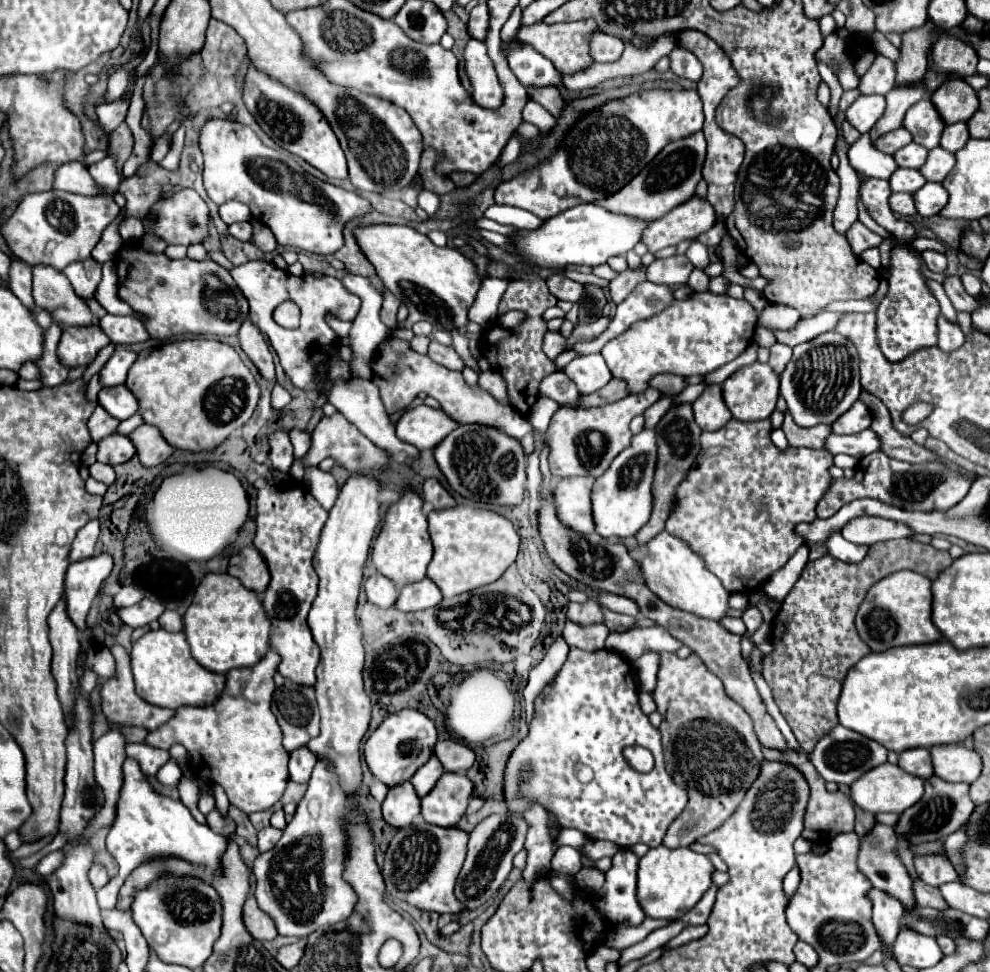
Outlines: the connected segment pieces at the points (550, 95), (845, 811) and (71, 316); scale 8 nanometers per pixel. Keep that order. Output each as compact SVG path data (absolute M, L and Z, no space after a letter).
M549 86L549 88L527 88L527 92L529 92L531 100L539 102L541 106L545 106L555 118L561 118L563 110L567 108L567 104L561 100L563 96L553 86Z
M763 746L763 754L767 760L783 760L783 762L789 762L793 766L797 766L809 786L811 786L811 800L809 800L809 806L807 806L807 814L805 814L805 830L803 830L803 838L809 840L809 842L815 842L815 844L821 844L821 842L829 842L831 838L835 838L837 834L843 834L843 832L853 832L853 822L855 822L855 810L853 810L853 802L847 794L843 792L827 792L825 788L825 780L817 774L815 766L811 764L811 758L807 752L803 750L769 750Z
M33 266L33 300L39 308L49 310L53 320L63 328L93 324L93 316L85 300L73 292L65 274L53 266Z

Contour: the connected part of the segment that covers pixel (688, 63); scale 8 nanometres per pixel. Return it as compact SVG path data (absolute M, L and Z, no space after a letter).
M673 48L673 52L669 54L669 60L671 60L669 70L675 76L699 82L701 74L703 74L703 66L701 66L701 62L693 54L689 54L687 50L681 50L681 48Z

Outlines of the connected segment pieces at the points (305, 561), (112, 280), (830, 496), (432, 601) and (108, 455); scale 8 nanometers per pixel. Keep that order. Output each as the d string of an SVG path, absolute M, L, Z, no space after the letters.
M303 482L279 486L275 490L259 490L257 534L253 544L265 556L271 570L271 584L263 596L263 606L273 624L271 648L283 658L279 674L301 686L315 686L315 668L319 664L319 648L307 626L307 614L317 596L319 578L311 560L325 520L327 510L309 494Z
M110 260L102 266L102 280L93 294L93 298L107 310L107 314L121 314L121 316L135 316L141 318L137 312L133 312L129 308L129 304L125 304L119 296L118 290L118 276L115 270L115 262Z
M873 452L861 458L859 468L853 478L835 478L833 486L825 492L821 502L817 502L817 518L833 516L843 504L855 498L877 498L881 502L889 502L893 506L901 506L903 510L949 510L965 498L971 488L971 480L963 478L941 462L927 464L907 464L893 458L885 458L883 452Z
M425 578L421 582L413 582L409 586L403 586L399 592L399 598L395 602L395 608L401 612L415 612L415 610L427 610L431 606L437 606L443 600L441 590L431 578Z
M111 434L111 436L107 436L99 442L97 460L105 462L105 464L111 464L111 466L117 466L117 464L123 464L123 462L131 460L135 456L135 452L137 450L135 450L133 442L129 440L129 436Z

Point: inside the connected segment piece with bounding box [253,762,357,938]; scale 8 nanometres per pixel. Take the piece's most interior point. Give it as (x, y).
(299, 884)

